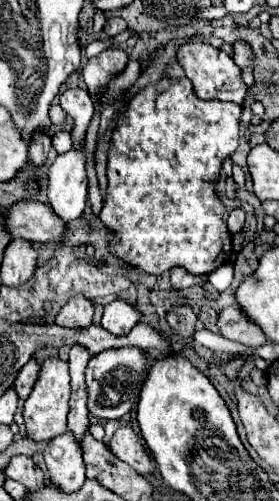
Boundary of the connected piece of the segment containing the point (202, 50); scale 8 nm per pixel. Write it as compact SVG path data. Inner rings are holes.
M194 41L194 43L184 43L176 49L176 57L178 63L182 65L182 69L186 71L186 77L192 81L194 85L194 93L200 99L220 99L220 101L232 101L242 105L248 93L246 83L240 77L240 69L236 67L236 63L232 61L230 55L226 55L224 51L202 43L202 41Z

